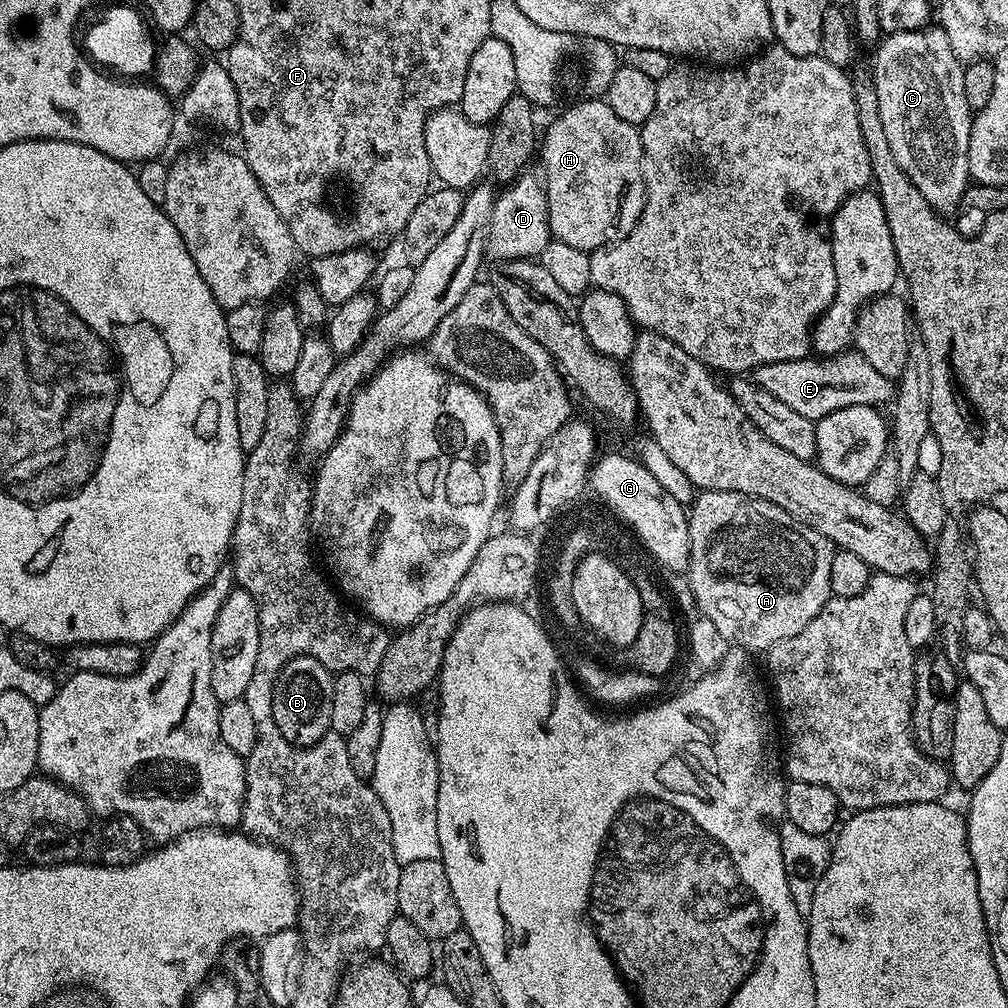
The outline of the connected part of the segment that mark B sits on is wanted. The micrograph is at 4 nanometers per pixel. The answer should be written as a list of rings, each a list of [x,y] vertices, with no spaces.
[[[296,656],[290,662],[286,662],[280,669],[276,684],[272,688],[272,717],[286,742],[297,744],[300,748],[306,748],[319,744],[330,732],[330,694],[334,694],[333,673],[322,662],[318,662],[313,656]]]

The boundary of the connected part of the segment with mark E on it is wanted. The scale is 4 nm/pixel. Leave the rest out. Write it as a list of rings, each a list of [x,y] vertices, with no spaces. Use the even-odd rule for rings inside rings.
[[[845,350],[827,358],[761,364],[759,368],[751,369],[750,379],[752,383],[760,385],[762,390],[778,398],[778,402],[786,402],[790,410],[814,422],[846,406],[876,408],[880,404],[891,405],[894,400],[893,377],[878,374],[878,370],[874,370],[874,366],[870,366],[870,362],[866,362],[866,358],[862,358],[862,354],[855,350]]]

